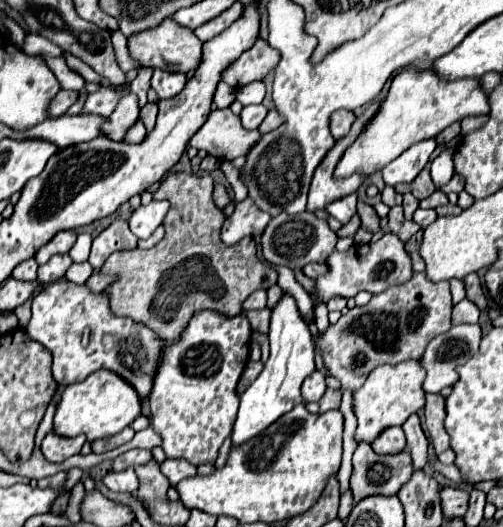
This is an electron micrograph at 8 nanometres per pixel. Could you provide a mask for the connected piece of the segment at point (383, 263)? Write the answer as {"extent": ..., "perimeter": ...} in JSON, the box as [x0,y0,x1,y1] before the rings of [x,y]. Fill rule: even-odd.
{"extent":[318,233,414,301],"perimeter":[[[386,233],[382,239],[378,239],[376,243],[368,243],[368,245],[356,245],[346,253],[334,251],[328,257],[328,267],[330,273],[324,277],[318,277],[318,293],[322,301],[328,301],[332,295],[340,295],[340,297],[354,297],[358,291],[370,291],[370,293],[382,293],[394,285],[406,283],[410,281],[410,277],[414,275],[412,271],[412,259],[404,249],[404,243],[394,235],[394,233]]]}

